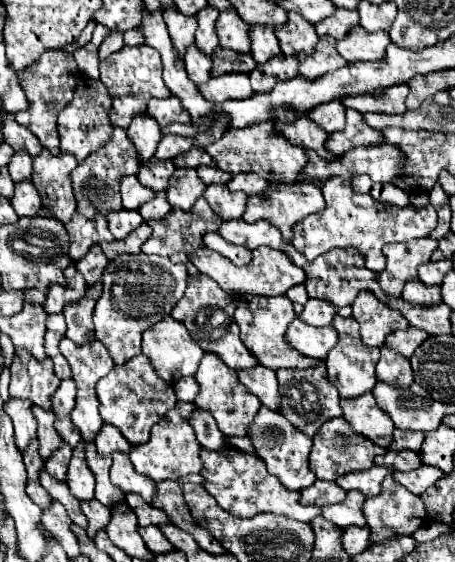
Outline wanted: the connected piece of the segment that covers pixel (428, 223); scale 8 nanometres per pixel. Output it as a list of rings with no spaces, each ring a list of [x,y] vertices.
[[[342,177],[328,179],[322,187],[322,195],[326,207],[318,213],[304,217],[300,223],[292,227],[292,245],[298,251],[302,251],[310,261],[336,247],[340,249],[358,247],[366,259],[366,267],[376,273],[382,273],[386,269],[386,257],[382,253],[382,247],[389,243],[426,237],[436,227],[436,209],[432,205],[394,207],[388,203],[380,203],[372,195],[356,193],[352,189],[350,179]]]

